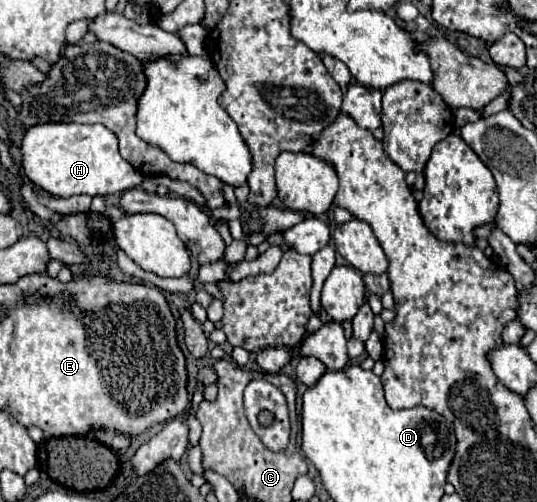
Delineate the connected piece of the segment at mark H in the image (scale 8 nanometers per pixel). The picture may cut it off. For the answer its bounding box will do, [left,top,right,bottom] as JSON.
[21,123,143,197]

